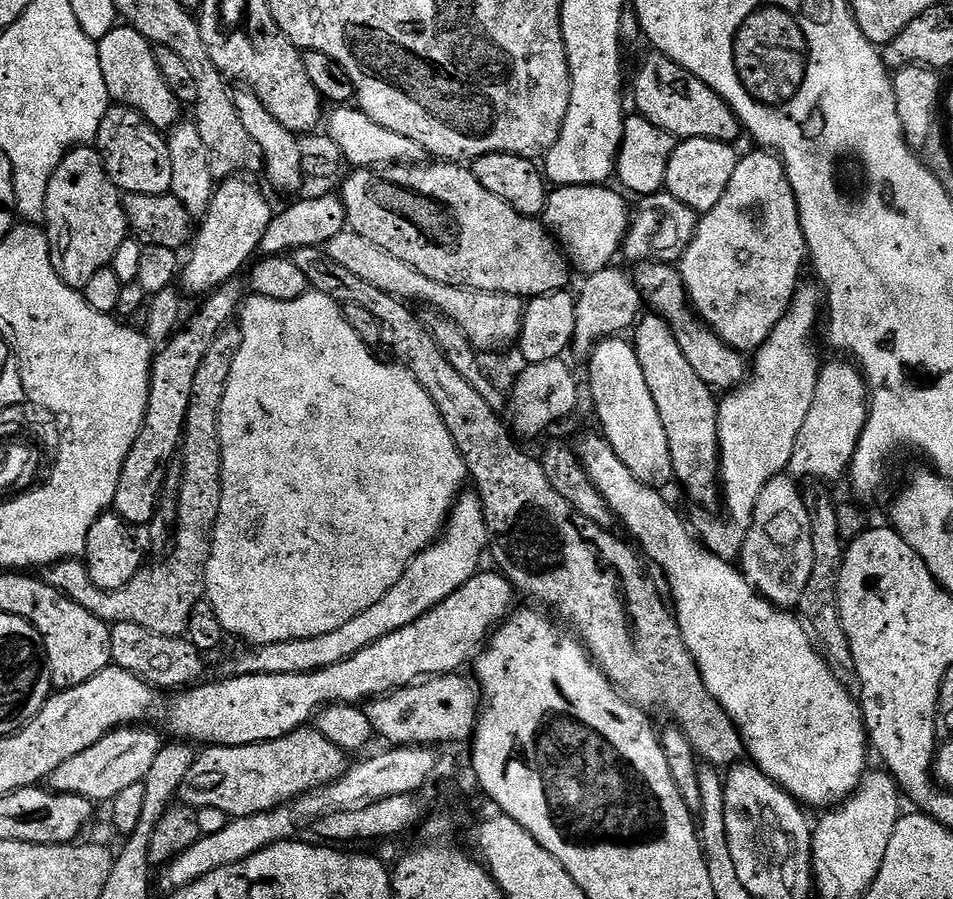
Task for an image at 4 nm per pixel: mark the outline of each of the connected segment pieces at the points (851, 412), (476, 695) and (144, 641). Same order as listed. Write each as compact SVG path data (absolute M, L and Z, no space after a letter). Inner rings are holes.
M836 359L840 360L825 363L820 369L810 414L806 414L802 430L798 430L798 442L787 466L787 471L800 482L829 482L838 479L843 472L845 475L851 469L854 450L868 421L870 391L864 373L847 359Z
M449 674L446 676L433 676L431 678L425 679L423 682L417 682L408 685L407 688L398 688L394 692L388 693L386 696L381 696L379 698L373 699L371 703L367 705L366 711L368 717L370 718L370 724L372 726L373 733L377 737L380 736L384 740L389 740L389 745L392 746L441 746L440 744L460 744L463 742L471 741L475 730L476 730L476 719L480 717L480 710L482 707L482 697L480 694L480 689L475 681L475 679L469 678L468 680L464 677L464 674Z
M134 622L114 624L111 625L111 629L112 664L142 678L153 688L157 690L165 690L164 688L180 690L185 686L195 685L203 677L200 676L204 672L204 664L200 661L202 652L192 644L190 639L154 634Z

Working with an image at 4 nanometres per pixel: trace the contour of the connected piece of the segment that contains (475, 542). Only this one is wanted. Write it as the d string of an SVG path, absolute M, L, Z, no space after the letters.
M468 490L457 496L452 513L444 531L436 537L435 542L426 550L422 550L410 562L406 574L386 590L386 598L382 598L370 610L362 610L358 618L350 618L346 626L338 626L338 630L330 630L330 634L318 634L318 638L300 638L281 644L262 644L255 650L248 650L241 660L232 664L231 671L237 676L250 674L306 674L326 670L326 666L338 666L338 662L346 662L346 658L354 658L358 650L366 650L366 646L374 646L382 638L394 634L394 630L402 630L414 622L418 622L427 612L433 612L439 604L446 602L450 594L462 590L466 582L470 582L481 571L480 564L486 560L490 548L490 533L484 513L484 503L475 491Z

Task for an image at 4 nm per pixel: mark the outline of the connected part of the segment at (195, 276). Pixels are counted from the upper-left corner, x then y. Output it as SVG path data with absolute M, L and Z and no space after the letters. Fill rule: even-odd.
M231 177L217 187L211 208L201 223L203 226L197 231L191 249L193 252L181 269L180 282L186 292L204 296L215 291L220 285L235 279L259 251L274 209L258 187L242 180L245 179Z

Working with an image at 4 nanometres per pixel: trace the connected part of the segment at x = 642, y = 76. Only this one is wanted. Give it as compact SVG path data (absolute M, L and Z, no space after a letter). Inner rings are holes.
M653 51L651 55L645 58L636 76L635 111L639 115L653 120L670 135L686 140L710 138L736 142L742 136L739 117L713 88L706 86L694 73L687 72L682 65L674 63L660 52Z

